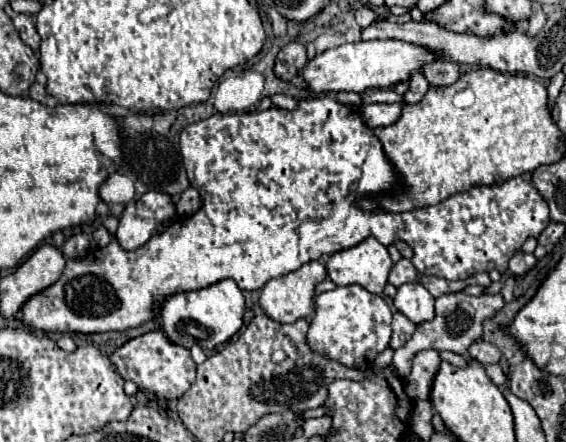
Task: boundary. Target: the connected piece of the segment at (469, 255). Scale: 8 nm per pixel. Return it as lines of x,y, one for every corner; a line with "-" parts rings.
323,94
323,96
313,96
313,98
303,98
297,102
295,110
283,110
283,108
269,108
265,112
257,112
257,114
221,114
215,112
211,118
205,118
197,124
187,126
181,132
181,154
183,154
183,164
187,168
187,176
193,180
193,186
199,190
203,204
201,208
189,216
189,218
181,218
177,222
173,222
163,234
153,236
147,244
143,244
141,248
137,248
135,252
127,252
119,246
119,242
113,238
107,246
91,250
85,258
81,260
67,260
67,266
61,274
61,278
47,286
45,290
41,290
39,294
33,294
31,298
25,300
25,304
21,306
21,322
33,330
39,332
55,332
55,334
65,334
65,332
81,332
81,334
101,334
101,332
121,332
127,328
135,328
147,320
153,320
157,316
157,310
163,306
163,302
179,292
191,292
191,290
199,290
199,288
207,288
215,282
221,282
225,278
231,278
237,282
237,286
241,290
261,290
265,286
267,280
277,278
277,276
285,276
293,270
297,270
299,266
307,264
309,260
319,260
323,254
333,254
351,246
357,246
361,240
369,238
371,234
385,246
393,244
395,240
405,240
411,250
413,250
413,266
417,268
419,274
431,274
431,276
439,276
445,280
465,280
467,276
473,276
477,272
485,272
489,274
491,270
497,272
505,272
507,270
507,262
509,256
513,256
513,252
521,250
523,242
529,236
539,236
543,232
543,228
549,224
549,210
545,208
545,200
541,200
541,194
531,186
531,174
525,172
521,176
515,176
503,184
491,184
491,186
473,186
467,192
459,192
449,196
447,200
443,200
437,206
425,206
425,208
417,208
411,212
403,212
403,214
383,214
383,212
365,212
359,210
355,206
355,198
363,196
363,194
381,194
387,190
397,188
399,180
397,174
393,170
393,166
389,164
381,142
373,136
371,128
361,120
359,110
353,106
345,106
345,104
337,104
337,100
333,100
331,94

